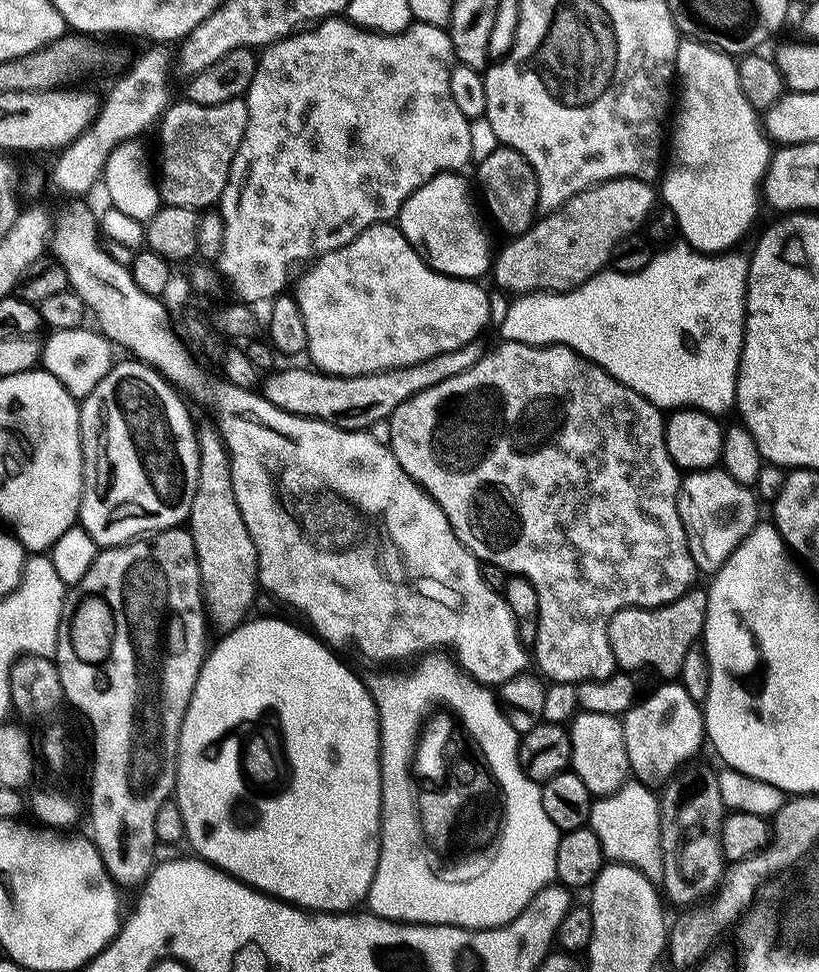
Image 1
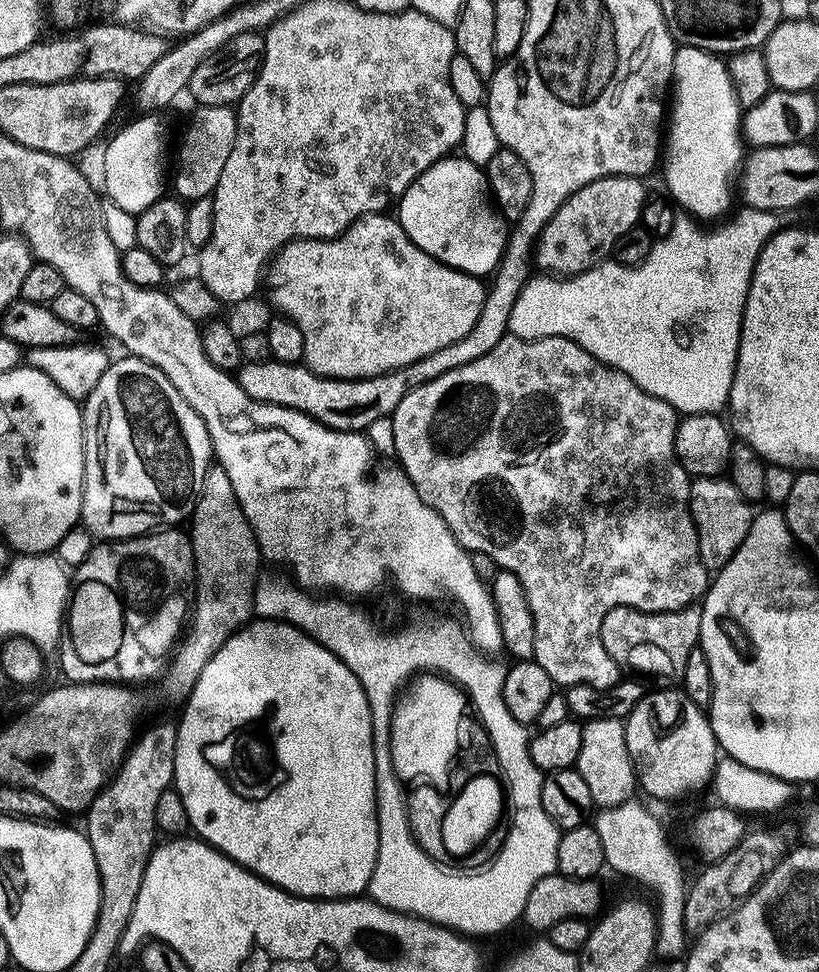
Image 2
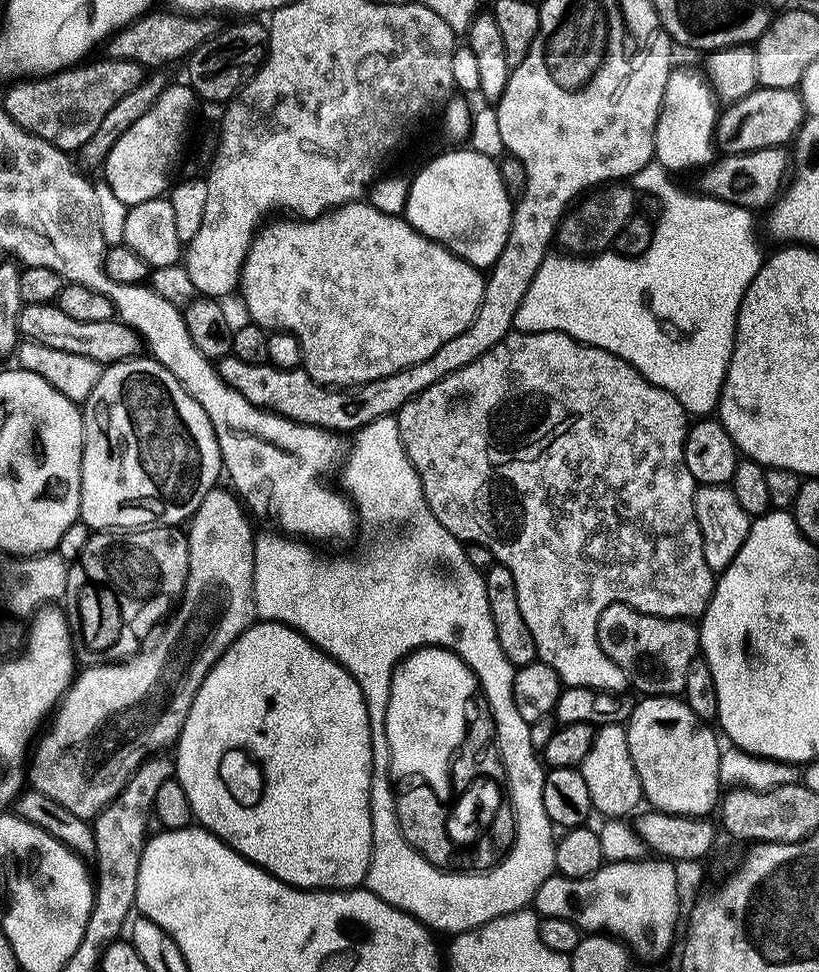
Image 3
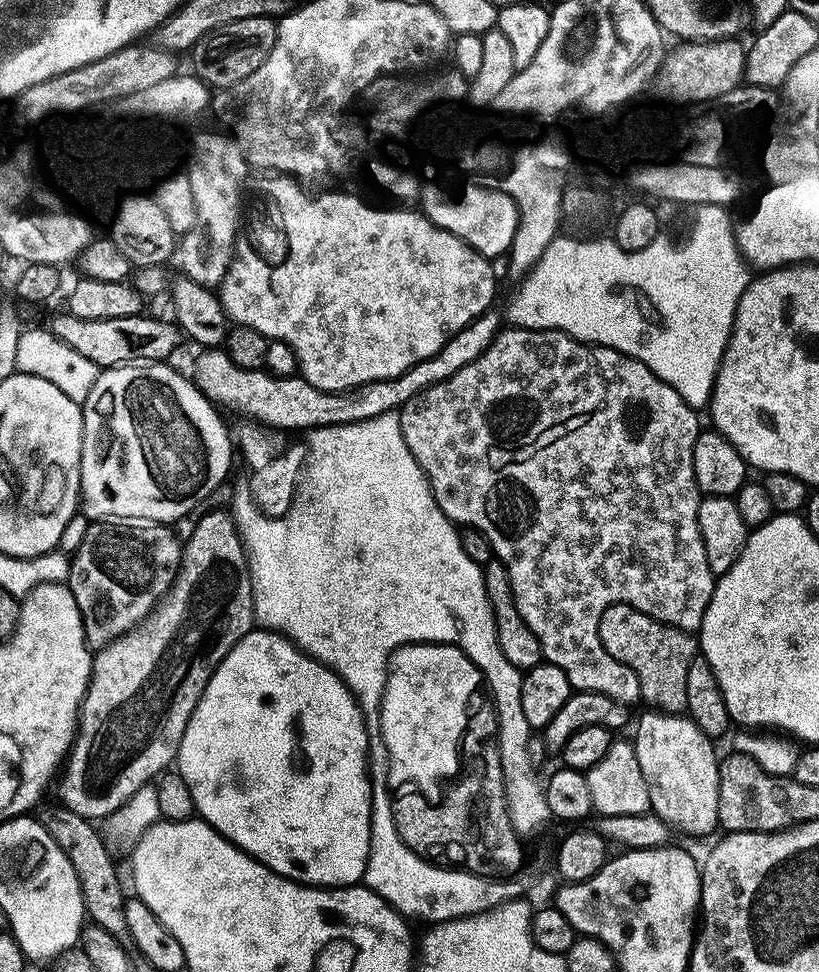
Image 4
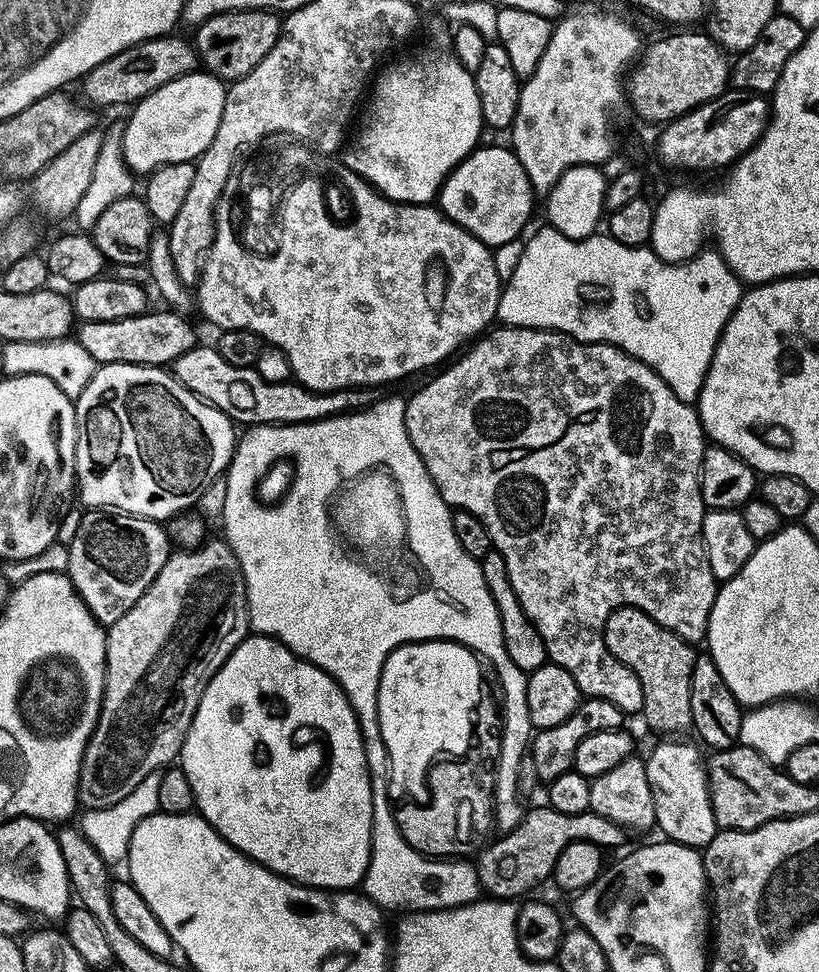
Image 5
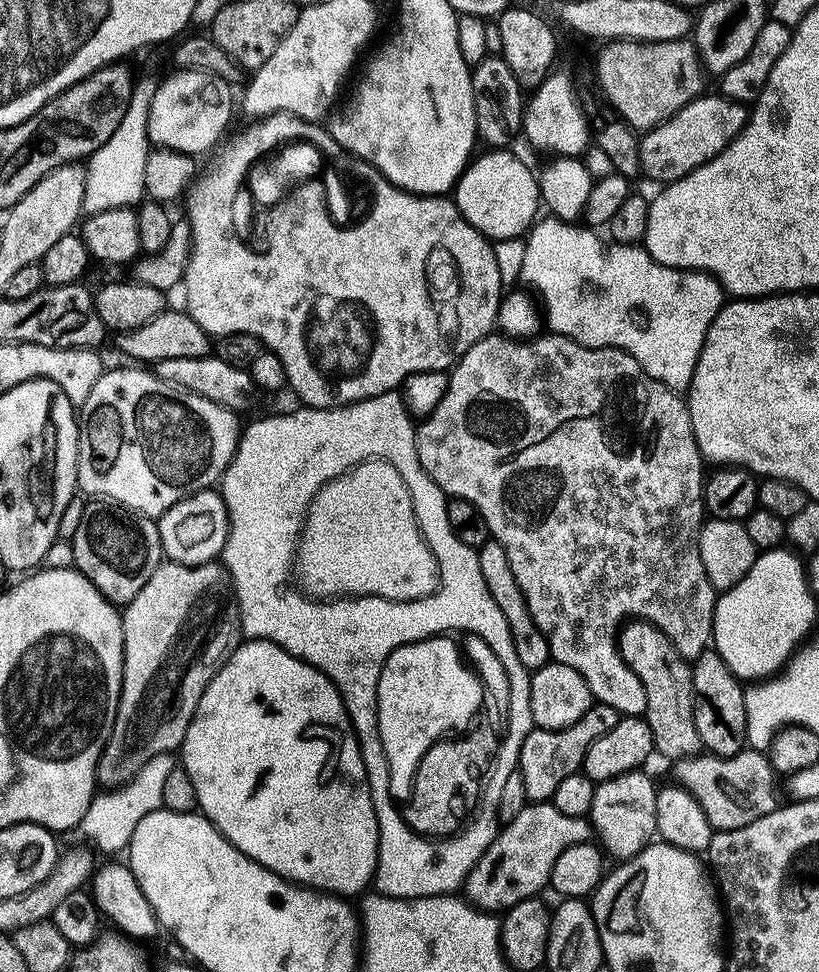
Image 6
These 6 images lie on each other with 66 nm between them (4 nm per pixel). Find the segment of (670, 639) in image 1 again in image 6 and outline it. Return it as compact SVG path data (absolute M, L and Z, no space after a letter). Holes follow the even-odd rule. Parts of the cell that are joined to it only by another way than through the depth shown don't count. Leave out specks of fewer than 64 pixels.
M629 622L623 625L618 637L620 656L634 670L642 690L646 690L646 710L650 730L654 734L656 752L669 756L675 762L702 752L698 726L696 725L696 691L692 677L692 664L684 660L675 646L653 624Z

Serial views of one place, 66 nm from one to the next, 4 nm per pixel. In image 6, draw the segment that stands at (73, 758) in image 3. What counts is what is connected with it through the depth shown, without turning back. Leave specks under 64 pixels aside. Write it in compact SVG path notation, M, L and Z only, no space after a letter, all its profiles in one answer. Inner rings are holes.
M171 562L161 564L160 569L154 574L154 578L150 578L150 582L146 582L146 587L142 589L142 594L138 594L138 598L134 598L131 604L123 609L122 615L124 618L124 685L122 686L122 698L120 699L120 709L116 715L116 725L112 731L112 737L102 754L100 765L96 771L99 787L104 790L123 788L147 764L154 762L154 758L172 756L183 749L186 734L194 722L196 711L210 686L210 682L214 682L216 675L228 665L230 658L240 649L242 637L244 636L244 628L240 624L240 610L234 603L232 575L220 562L203 564L193 568L185 564L173 564Z

